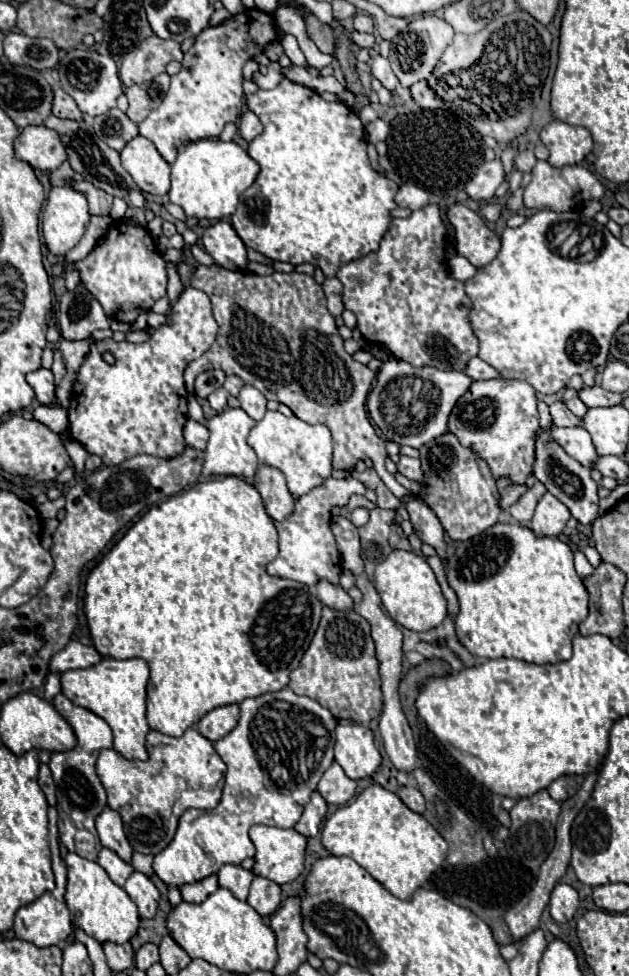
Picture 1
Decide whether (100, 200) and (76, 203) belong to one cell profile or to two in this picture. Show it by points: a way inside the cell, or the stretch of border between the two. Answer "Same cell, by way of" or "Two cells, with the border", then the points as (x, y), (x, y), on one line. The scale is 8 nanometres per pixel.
Two cells, with the border (66, 186), (73, 188), (74, 191), (81, 192), (81, 194), (85, 196), (88, 202), (89, 212), (92, 215)

